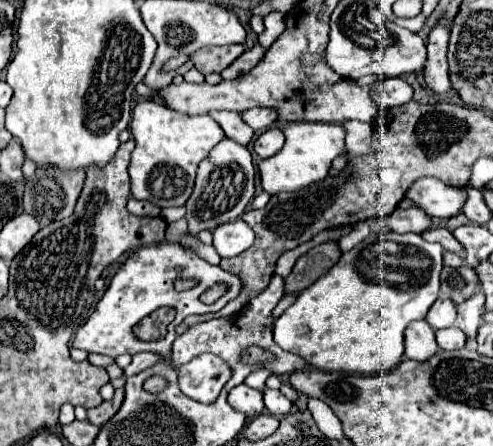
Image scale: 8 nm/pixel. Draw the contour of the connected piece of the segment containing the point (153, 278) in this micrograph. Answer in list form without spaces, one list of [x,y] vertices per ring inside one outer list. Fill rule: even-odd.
[[[160,242],[160,244],[152,244],[152,246],[142,246],[136,252],[132,252],[126,262],[122,264],[122,268],[116,272],[116,276],[112,278],[108,290],[104,292],[104,296],[100,298],[94,314],[80,326],[80,330],[76,332],[74,338],[74,348],[78,350],[86,350],[86,352],[96,352],[96,354],[104,354],[110,358],[118,358],[120,354],[138,354],[138,352],[156,352],[162,358],[168,358],[170,354],[170,346],[176,338],[174,328],[188,316],[192,314],[210,314],[210,312],[218,312],[220,308],[224,308],[236,294],[240,292],[240,280],[234,278],[234,274],[228,274],[226,270],[222,270],[220,266],[210,266],[206,260],[198,258],[196,252],[180,246],[180,244],[170,244],[170,242]],[[182,276],[192,276],[192,278],[200,278],[200,286],[196,286],[194,290],[186,290],[186,292],[176,292],[174,290],[174,278],[182,278]],[[216,284],[226,284],[228,290],[214,302],[214,304],[204,304],[200,300],[200,296],[210,290]],[[162,306],[170,306],[176,308],[176,322],[172,322],[172,328],[168,328],[168,334],[164,340],[158,342],[142,342],[132,334],[132,326],[136,322],[140,322],[144,316],[148,316],[152,311],[162,308]]]

